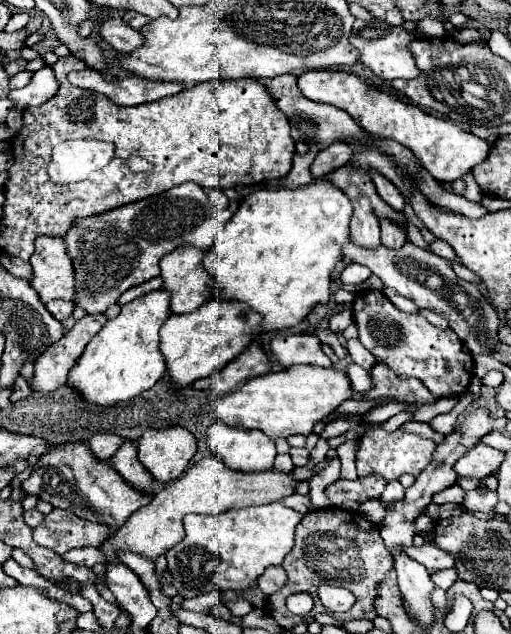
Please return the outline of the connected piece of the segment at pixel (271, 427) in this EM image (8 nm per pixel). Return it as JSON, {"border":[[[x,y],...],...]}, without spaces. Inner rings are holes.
{"border":[[[290,366],[280,372],[270,372],[264,376],[256,376],[248,382],[244,382],[236,392],[222,396],[214,410],[216,416],[226,422],[228,426],[242,424],[242,428],[256,428],[268,434],[272,440],[276,438],[288,438],[292,434],[310,434],[312,426],[326,418],[328,414],[336,412],[336,408],[352,398],[352,386],[350,378],[344,370],[338,370],[334,366],[320,368],[320,366]]]}

